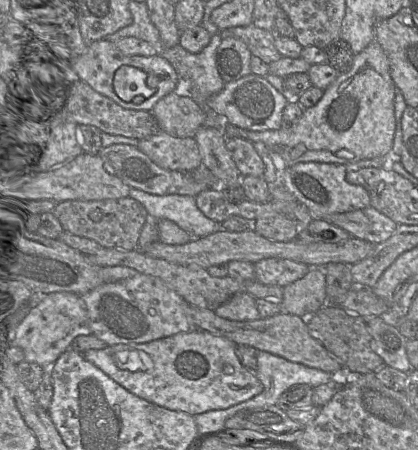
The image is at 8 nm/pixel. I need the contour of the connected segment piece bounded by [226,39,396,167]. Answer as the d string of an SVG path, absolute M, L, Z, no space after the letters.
M374 39L362 52L354 55L350 69L338 74L324 90L320 101L313 107L304 109L302 116L292 124L284 124L278 130L250 131L226 123L226 137L263 143L269 153L279 154L287 167L305 162L352 165L361 160L385 157L392 149L396 130L395 93L396 85L390 75L388 58Z

